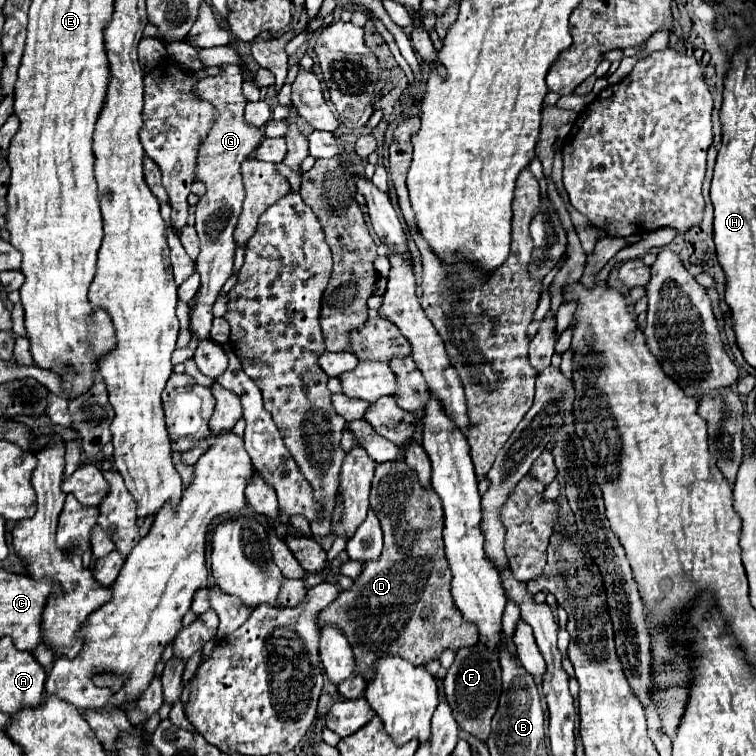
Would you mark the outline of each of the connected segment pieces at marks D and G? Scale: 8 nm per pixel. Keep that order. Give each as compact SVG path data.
M392 461L392 463L380 463L376 467L376 473L374 473L374 481L372 481L372 493L370 493L370 507L374 509L376 517L380 519L380 527L382 527L382 533L384 533L384 549L382 549L382 555L378 561L368 561L364 565L364 571L362 575L354 581L354 587L348 589L348 591L340 591L340 595L326 607L318 613L316 621L318 621L318 627L322 629L324 625L334 625L338 627L338 631L342 631L352 649L354 649L354 659L356 659L356 667L358 667L358 673L370 681L374 679L376 675L376 661L380 657L390 657L390 655L398 655L406 661L410 661L412 665L426 665L428 661L432 659L438 659L446 649L450 651L458 651L462 647L472 647L476 641L478 641L478 633L474 633L474 625L466 625L466 621L462 621L462 615L458 613L458 609L454 609L454 601L450 601L450 569L446 569L446 557L442 553L442 505L438 505L438 497L434 495L432 489L422 489L422 485L418 483L418 477L416 473L404 463L404 461Z
M228 65L222 69L224 69L222 75L204 77L194 87L194 91L200 93L206 101L210 101L218 111L218 119L214 121L206 141L202 141L200 145L198 169L196 169L196 179L206 183L206 195L200 197L194 213L196 215L194 227L200 237L200 255L196 259L196 269L202 277L202 285L198 289L198 299L190 317L190 329L198 335L198 339L208 337L212 325L212 303L216 301L216 295L220 293L226 279L232 275L232 267L234 267L234 251L236 251L234 229L244 201L240 163L248 159L262 141L262 129L250 125L244 119L244 107L248 101L242 95L242 67Z

